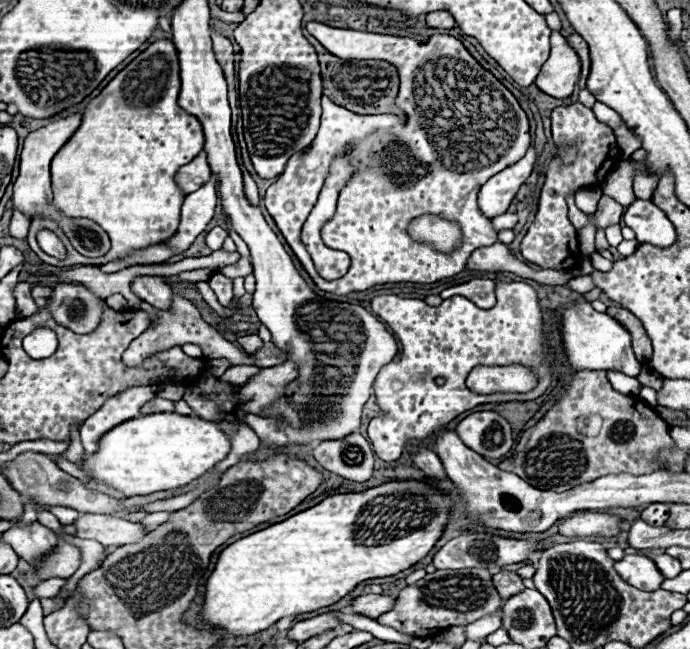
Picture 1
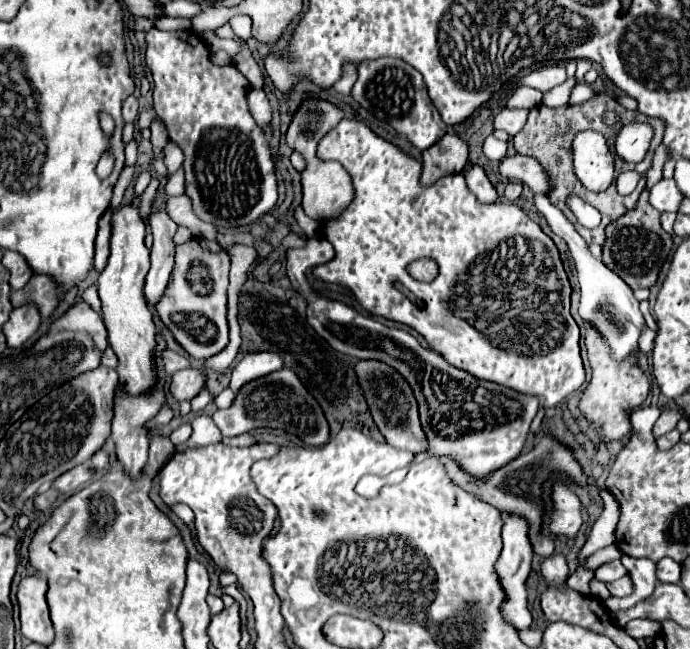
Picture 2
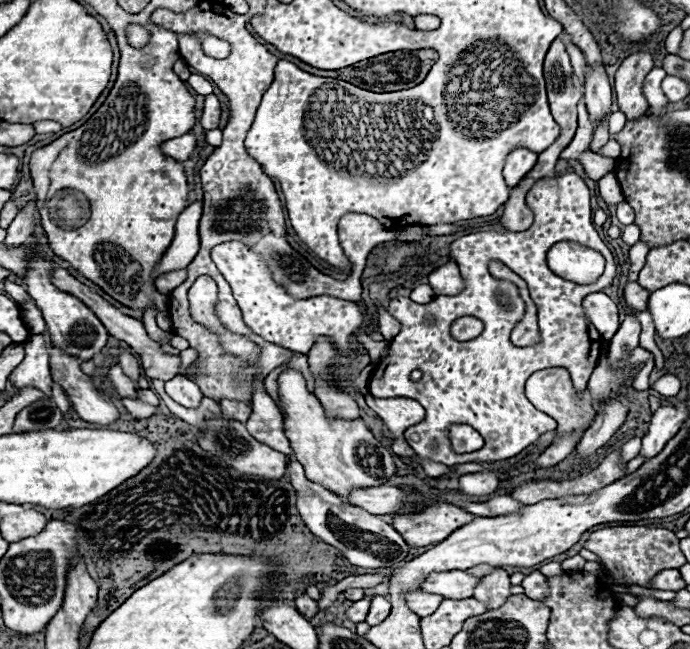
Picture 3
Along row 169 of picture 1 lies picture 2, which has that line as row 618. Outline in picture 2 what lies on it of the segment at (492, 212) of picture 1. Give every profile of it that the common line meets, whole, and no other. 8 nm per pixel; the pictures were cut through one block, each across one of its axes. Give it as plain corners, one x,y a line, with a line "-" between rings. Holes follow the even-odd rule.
502,514
502,540
504,540
504,548
502,548
502,554
500,554
500,560
496,564
496,570
498,570
498,576
500,576
500,582
502,582
502,588
506,592
506,602
502,606
502,614
504,618
518,630
526,630
530,628
532,624
532,614
526,606
526,578
530,574
530,564
532,564
532,546
530,546
530,540
528,540
528,534
526,534
526,520
520,516
520,514

